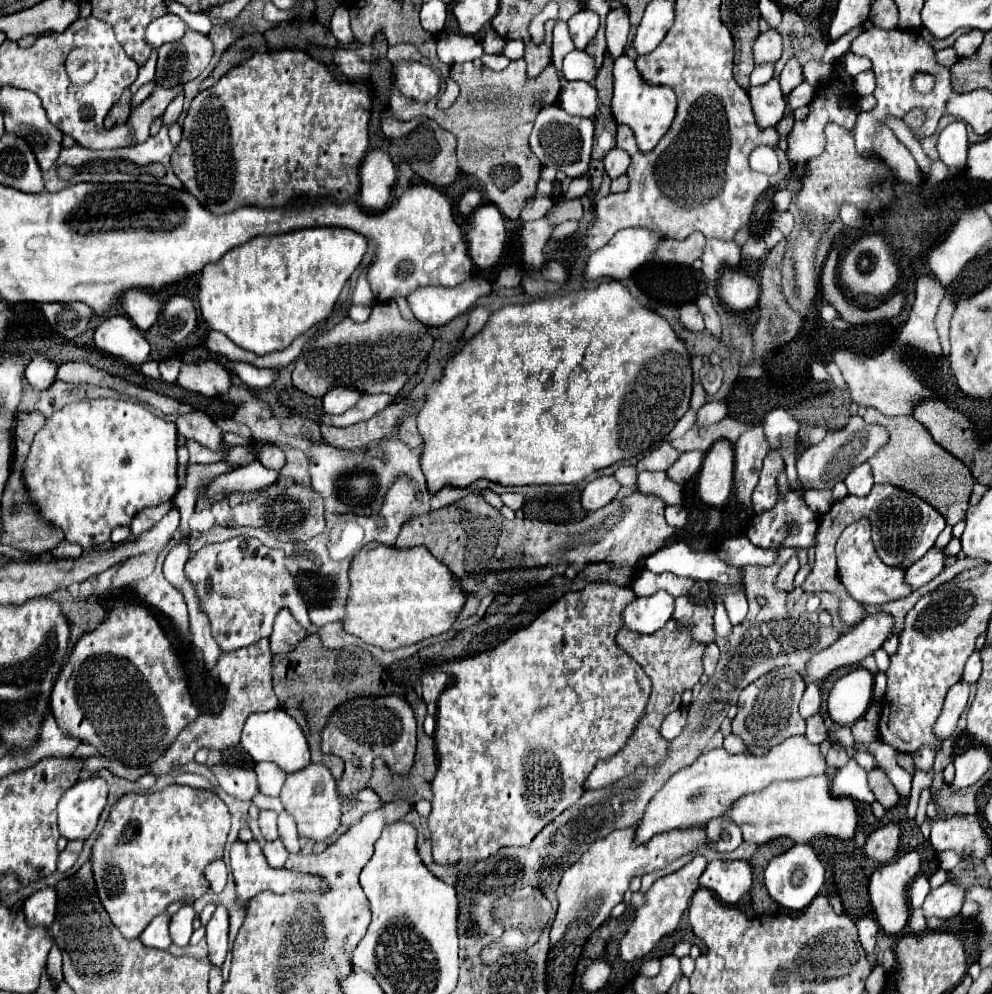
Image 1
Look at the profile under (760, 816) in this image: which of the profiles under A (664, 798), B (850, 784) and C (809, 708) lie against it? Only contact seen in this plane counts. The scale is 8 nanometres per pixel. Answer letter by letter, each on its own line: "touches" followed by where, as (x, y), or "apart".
A: touches (768, 785)
B: touches (837, 796)
C: apart

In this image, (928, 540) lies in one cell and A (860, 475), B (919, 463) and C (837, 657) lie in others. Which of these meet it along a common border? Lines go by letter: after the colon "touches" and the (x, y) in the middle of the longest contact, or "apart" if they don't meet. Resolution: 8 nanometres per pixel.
A: touches (864, 495)
B: touches (917, 497)
C: touches (859, 622)

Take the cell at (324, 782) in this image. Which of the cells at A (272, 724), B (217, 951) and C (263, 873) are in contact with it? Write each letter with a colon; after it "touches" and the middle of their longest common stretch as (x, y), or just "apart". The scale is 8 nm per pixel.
A: touches (299, 770)
B: apart
C: apart

